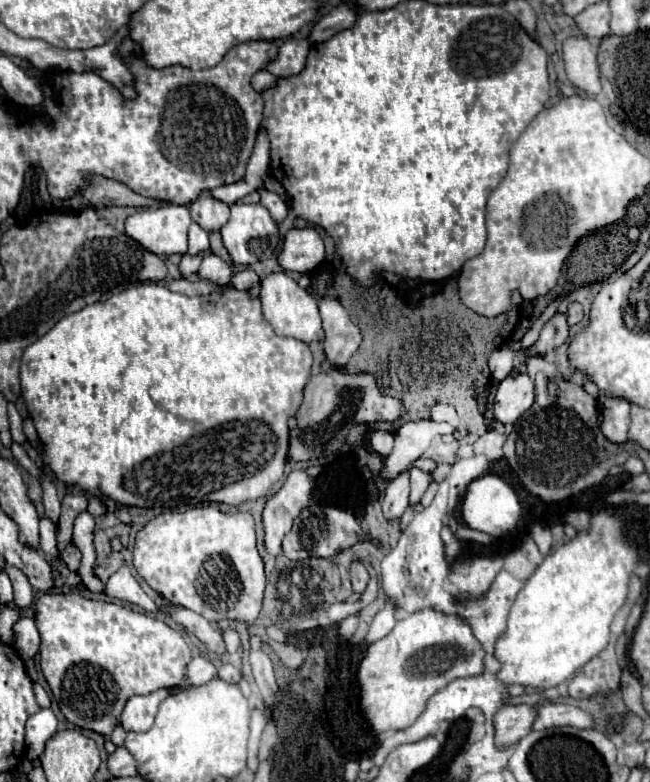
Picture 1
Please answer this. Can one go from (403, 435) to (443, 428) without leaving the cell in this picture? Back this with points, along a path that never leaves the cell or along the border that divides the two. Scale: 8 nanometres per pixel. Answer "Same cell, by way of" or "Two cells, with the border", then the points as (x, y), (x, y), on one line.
Same cell, by way of (423, 430)

